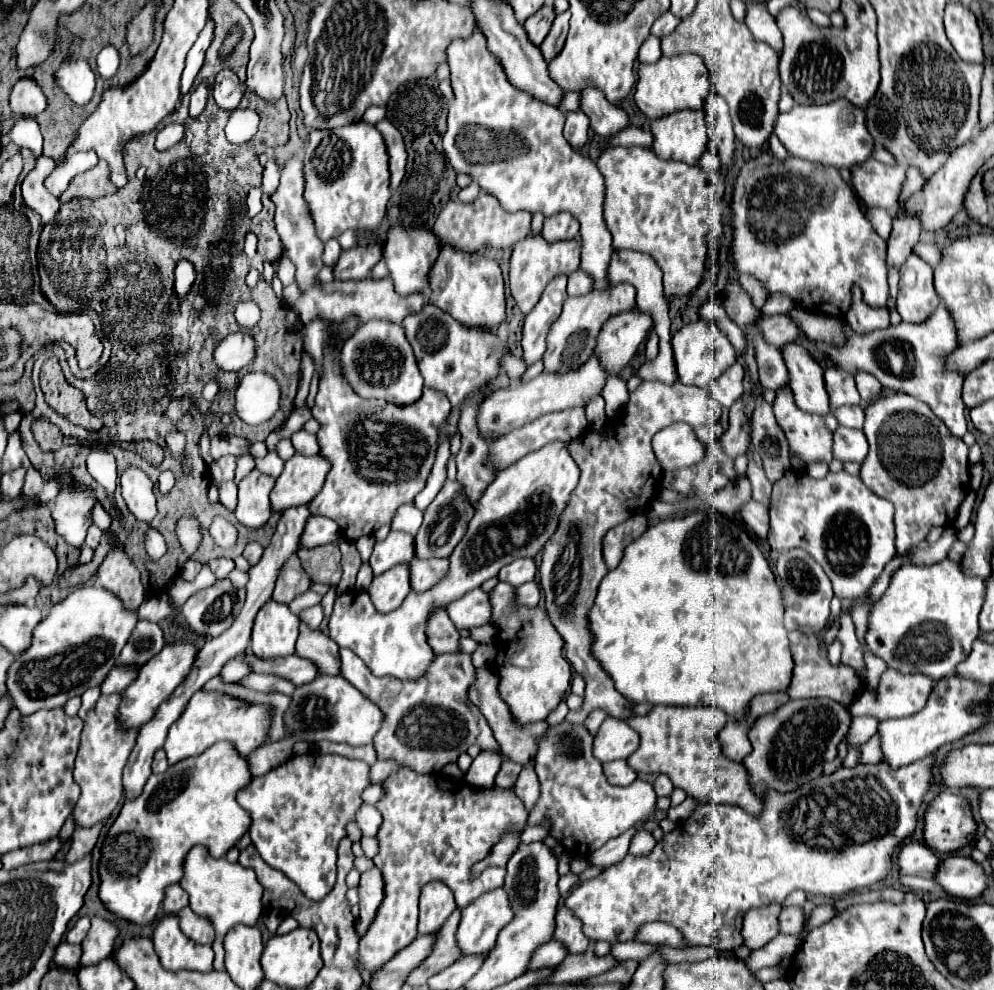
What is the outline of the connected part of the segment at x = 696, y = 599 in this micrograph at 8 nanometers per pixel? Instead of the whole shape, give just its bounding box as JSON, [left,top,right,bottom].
[590,510,792,720]

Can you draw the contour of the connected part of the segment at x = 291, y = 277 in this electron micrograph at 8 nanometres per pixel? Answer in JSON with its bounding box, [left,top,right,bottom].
[278,256,296,287]

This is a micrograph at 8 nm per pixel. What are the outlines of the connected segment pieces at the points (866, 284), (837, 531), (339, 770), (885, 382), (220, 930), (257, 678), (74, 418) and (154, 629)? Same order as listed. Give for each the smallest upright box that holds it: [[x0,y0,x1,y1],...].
[[732,156,888,316],[768,472,896,598],[238,750,370,900],[818,304,968,436],[180,846,262,936],[240,674,296,696],[40,356,102,432],[118,620,166,666]]

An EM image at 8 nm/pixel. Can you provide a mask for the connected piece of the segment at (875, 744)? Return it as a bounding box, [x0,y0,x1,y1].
[859,733,882,764]

